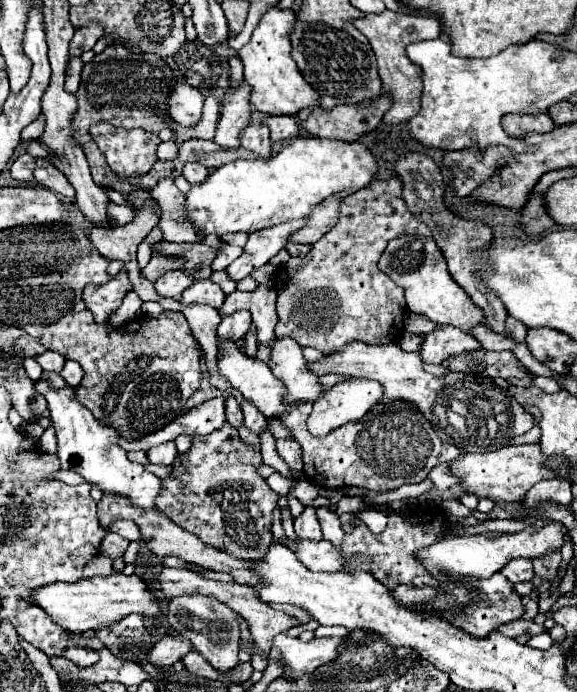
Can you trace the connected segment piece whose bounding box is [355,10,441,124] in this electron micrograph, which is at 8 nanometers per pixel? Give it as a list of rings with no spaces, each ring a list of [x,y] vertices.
[[[385,10],[381,14],[367,14],[361,20],[355,20],[355,28],[363,32],[377,56],[379,76],[383,80],[383,90],[393,98],[393,106],[385,112],[385,124],[403,124],[419,112],[419,98],[421,98],[421,68],[415,66],[407,56],[405,48],[419,40],[433,40],[441,36],[441,22],[431,16],[407,16],[401,12]]]

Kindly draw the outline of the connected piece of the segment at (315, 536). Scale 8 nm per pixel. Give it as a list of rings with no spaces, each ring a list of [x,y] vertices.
[[[309,506],[299,518],[295,518],[295,534],[305,540],[323,540],[323,534],[315,516],[315,508]]]

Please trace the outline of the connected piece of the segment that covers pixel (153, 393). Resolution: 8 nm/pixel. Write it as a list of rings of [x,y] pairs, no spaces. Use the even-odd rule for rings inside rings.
[[[89,310],[77,314],[69,312],[55,324],[45,326],[39,342],[47,350],[59,352],[63,358],[79,362],[85,370],[85,376],[77,386],[79,402],[83,402],[83,406],[87,406],[99,422],[105,422],[105,426],[113,426],[123,438],[137,440],[167,426],[171,420],[183,414],[187,398],[199,388],[201,382],[201,348],[181,312],[163,312],[159,318],[137,318],[115,332],[107,332],[107,328],[107,324],[97,326]]]

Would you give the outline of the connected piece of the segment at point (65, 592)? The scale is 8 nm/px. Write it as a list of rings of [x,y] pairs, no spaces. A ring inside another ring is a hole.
[[[111,574],[111,576],[97,576],[91,580],[81,580],[75,584],[65,584],[65,582],[55,582],[49,586],[43,586],[41,590],[33,592],[33,602],[37,602],[45,612],[65,630],[75,632],[75,634],[85,634],[85,632],[95,632],[99,628],[109,628],[111,624],[119,622],[121,618],[127,618],[129,614],[139,614],[157,628],[159,616],[161,616],[161,606],[157,602],[157,596],[153,590],[141,580],[137,574],[125,576],[125,574]]]

